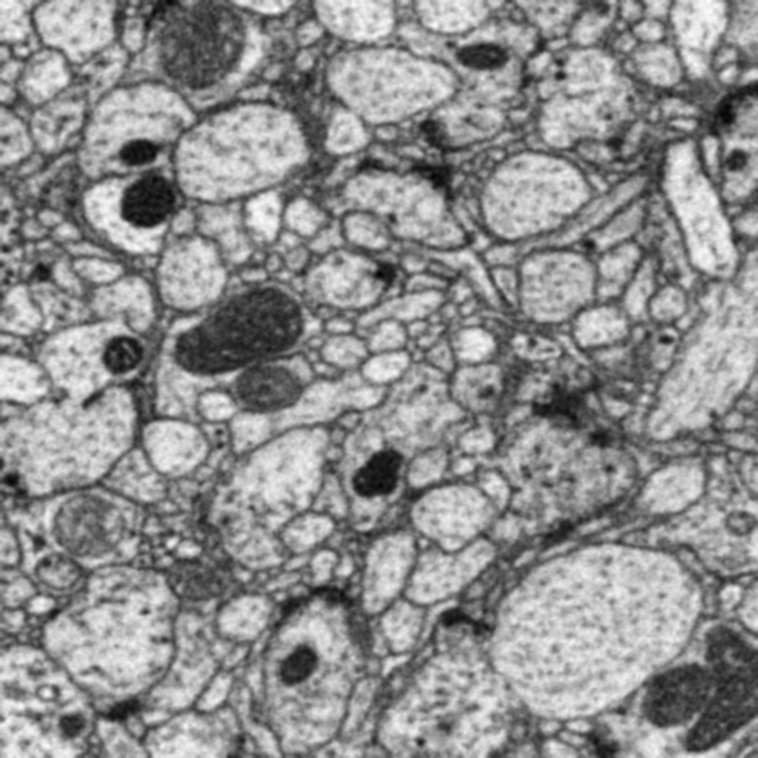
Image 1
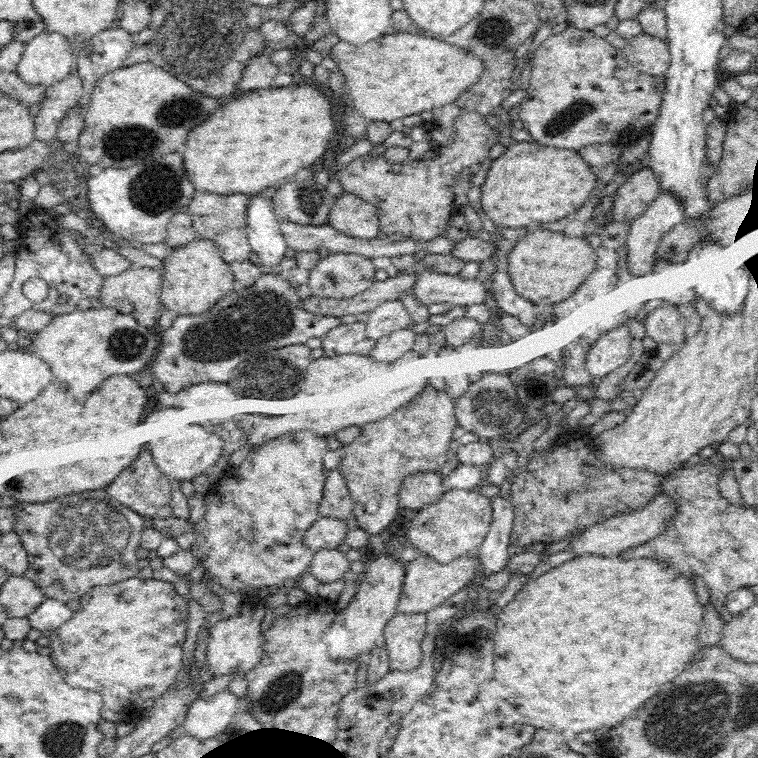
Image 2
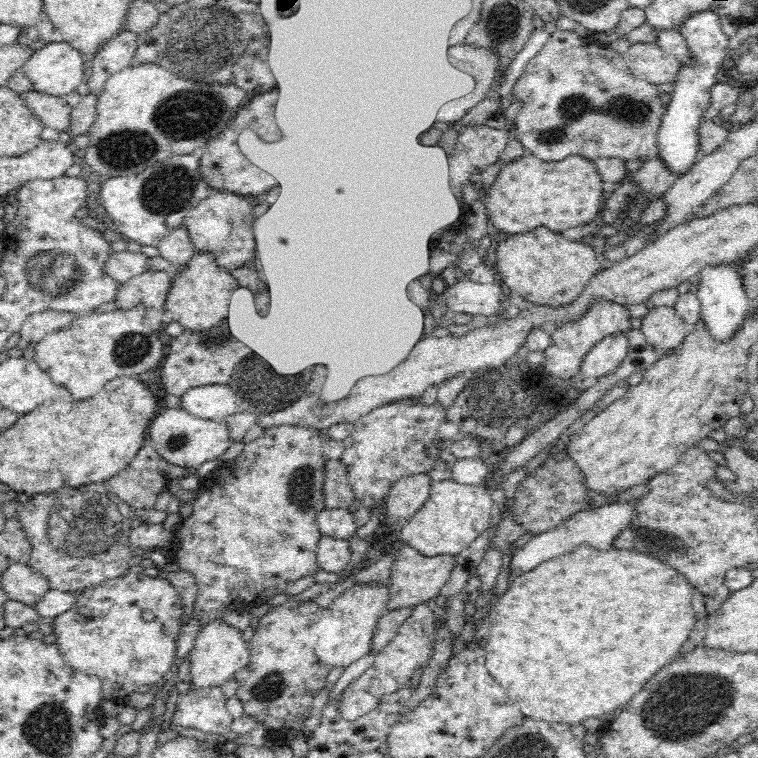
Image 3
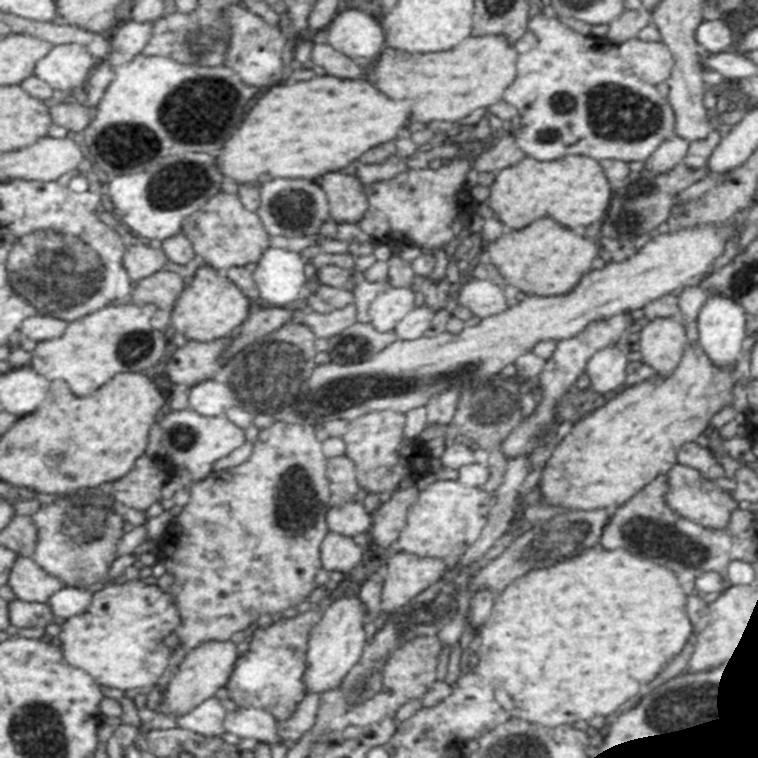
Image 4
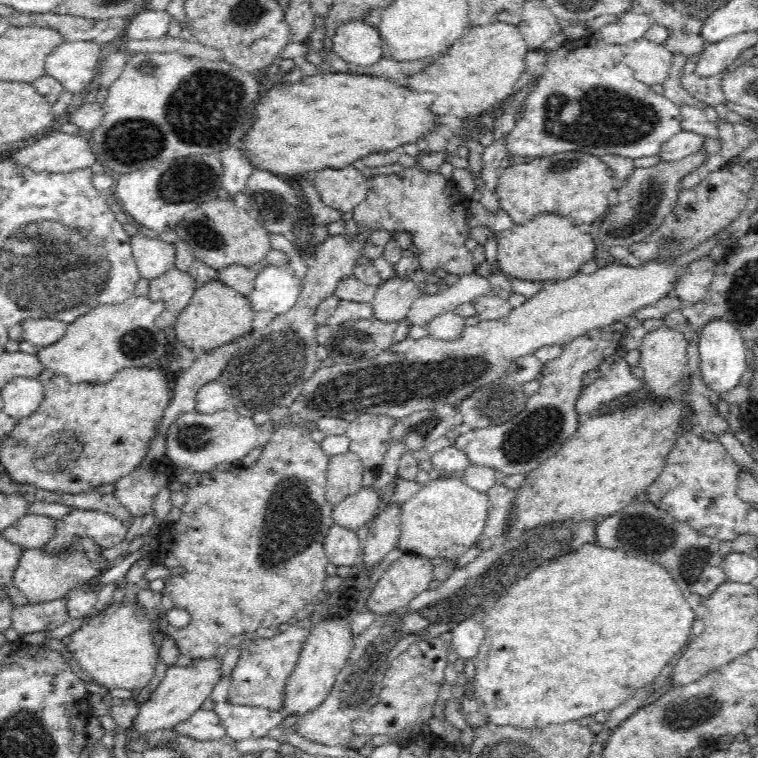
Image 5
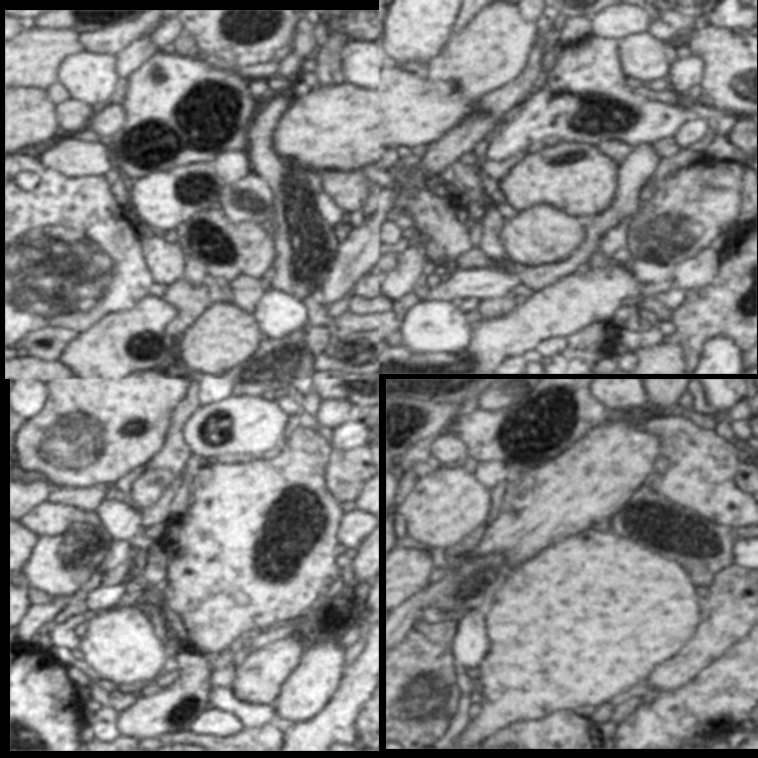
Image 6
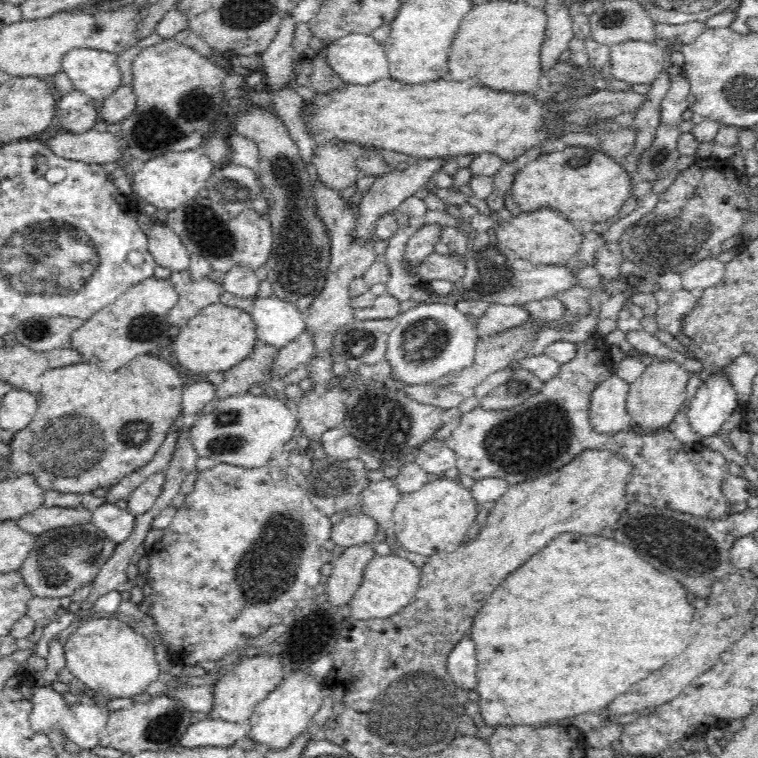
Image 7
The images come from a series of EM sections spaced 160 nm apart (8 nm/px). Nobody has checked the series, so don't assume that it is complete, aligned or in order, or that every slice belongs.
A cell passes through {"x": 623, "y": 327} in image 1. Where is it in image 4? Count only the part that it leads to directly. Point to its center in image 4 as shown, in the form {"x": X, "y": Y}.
{"x": 608, "y": 369}

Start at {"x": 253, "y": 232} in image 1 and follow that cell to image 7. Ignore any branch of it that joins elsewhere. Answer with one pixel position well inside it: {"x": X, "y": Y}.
{"x": 277, "y": 322}

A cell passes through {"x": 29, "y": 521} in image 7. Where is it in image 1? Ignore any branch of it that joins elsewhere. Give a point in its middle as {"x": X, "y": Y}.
{"x": 3, "y": 548}

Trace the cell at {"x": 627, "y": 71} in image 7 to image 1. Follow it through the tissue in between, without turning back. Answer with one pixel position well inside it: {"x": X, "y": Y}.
{"x": 659, "y": 65}

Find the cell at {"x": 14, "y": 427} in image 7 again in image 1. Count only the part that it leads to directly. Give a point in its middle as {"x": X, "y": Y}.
{"x": 6, "y": 377}

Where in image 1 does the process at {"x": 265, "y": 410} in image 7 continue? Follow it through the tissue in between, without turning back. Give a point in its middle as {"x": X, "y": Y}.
{"x": 177, "y": 448}

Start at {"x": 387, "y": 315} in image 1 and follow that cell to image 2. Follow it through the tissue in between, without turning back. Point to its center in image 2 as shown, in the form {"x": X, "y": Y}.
{"x": 432, "y": 288}

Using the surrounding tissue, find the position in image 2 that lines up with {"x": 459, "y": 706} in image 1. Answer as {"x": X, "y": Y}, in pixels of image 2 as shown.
{"x": 462, "y": 714}

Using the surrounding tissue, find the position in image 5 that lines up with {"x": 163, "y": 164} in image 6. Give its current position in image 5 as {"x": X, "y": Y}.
{"x": 158, "y": 155}

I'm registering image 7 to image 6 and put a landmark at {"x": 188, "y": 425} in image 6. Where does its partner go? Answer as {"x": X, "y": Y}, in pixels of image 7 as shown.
{"x": 178, "y": 433}

